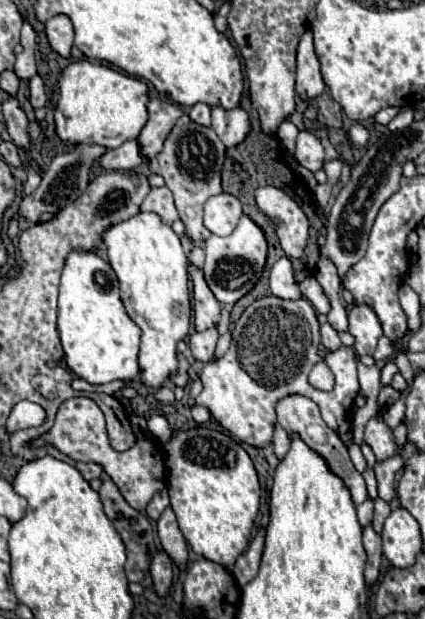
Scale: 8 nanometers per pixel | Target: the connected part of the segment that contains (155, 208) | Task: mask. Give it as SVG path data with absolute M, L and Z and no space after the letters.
M167 186L151 188L151 192L147 194L147 198L141 204L141 210L159 214L161 220L165 224L169 224L169 226L179 218L179 212L177 212L177 208L173 204L173 194L171 194L171 190Z

